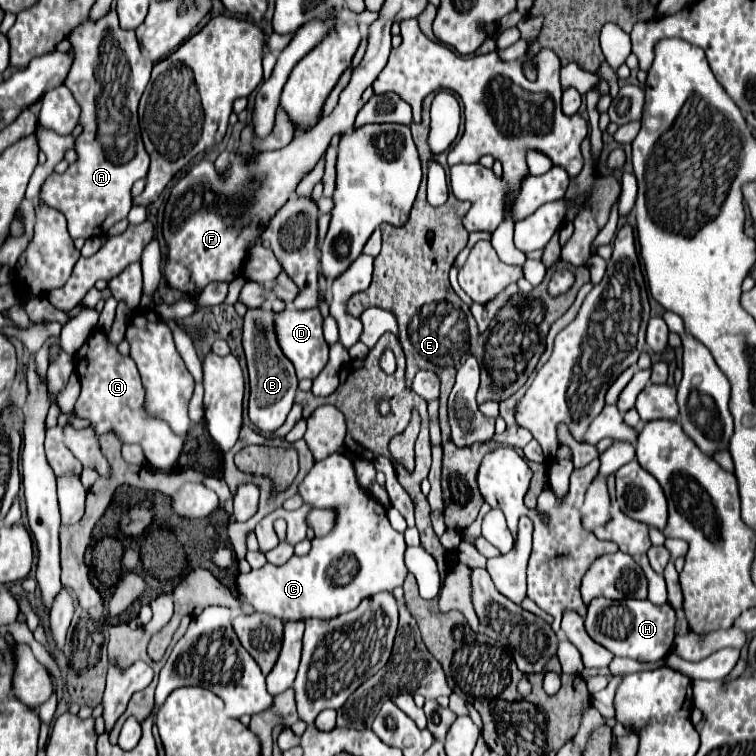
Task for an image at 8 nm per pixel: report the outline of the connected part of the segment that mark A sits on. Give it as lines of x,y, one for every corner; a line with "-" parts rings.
109,11
103,19
97,23
85,23
71,31
69,35
75,61
69,71
69,77
65,79
65,85
71,89
75,99
81,105
81,125
83,133
77,137
75,151
79,155
75,165
69,165
69,169
63,175
53,173
41,191
41,199
49,205
61,211
67,219
69,233
73,239
83,237
103,237
111,225
117,221
125,219
129,209
131,209
131,187
135,181
145,179
149,171
149,155
143,147
141,141
141,131
139,131
139,121
137,121
137,105
139,99
151,79
151,69
153,61
145,59
141,55
135,31
123,31
117,21
117,13

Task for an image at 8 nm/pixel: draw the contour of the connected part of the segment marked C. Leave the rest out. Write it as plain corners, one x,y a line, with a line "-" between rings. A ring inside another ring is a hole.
333,453
323,461
317,461
313,469
307,473
305,481
299,485
299,493
303,495
305,503
311,503
313,507
335,507
339,511
335,529
325,537
314,538
311,543
311,551
305,557
293,557
289,559
281,569
253,569
249,573
241,573
237,577
237,587
243,599
253,605
255,611
267,613
273,617
279,617
283,621
307,621
307,619
333,619
341,613
347,613
355,609
361,599
371,597
381,591
393,591
395,587
401,587
407,577
407,567
403,553
407,549
403,533
395,531
387,519
387,511
373,501
355,479
353,461
343,453

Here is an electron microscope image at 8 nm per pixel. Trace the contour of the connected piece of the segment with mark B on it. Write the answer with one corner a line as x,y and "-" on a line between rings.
249,309
245,315
243,325
243,349
247,357
249,369
249,383
251,383
251,397
249,397
249,419
261,431
277,431
287,413
293,407
295,393
297,393
297,375
293,363
285,359
277,335
275,335
275,313
269,309

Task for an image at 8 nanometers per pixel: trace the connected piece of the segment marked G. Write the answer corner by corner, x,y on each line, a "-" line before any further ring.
93,331
85,345
75,355
75,371
81,379
81,395
75,403
77,417
83,417
91,423
109,421
113,431
123,443
139,443
143,453
155,469
169,471
181,457
185,439
175,435
171,427
161,419
151,419
143,411
143,397
145,389
139,379
139,371
131,357
121,357
117,347
109,345
105,333

